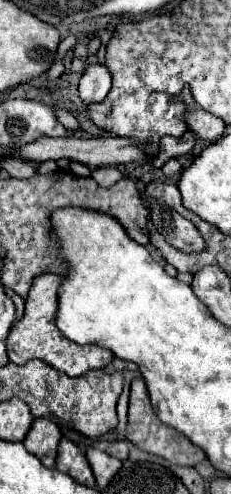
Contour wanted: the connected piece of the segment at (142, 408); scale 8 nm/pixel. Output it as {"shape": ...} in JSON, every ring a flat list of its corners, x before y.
{"shape":[[135,379,131,383,131,397,129,397,129,425,127,425,127,439,137,445,139,449,165,457,167,461,173,461,175,465,185,465,185,467,195,467,197,463,205,461,205,451,199,449,197,445,193,445,183,433,179,433,173,427,167,427,163,421,159,421,159,417,155,415,151,401,149,401,149,393,147,387,143,383,143,379]]}

